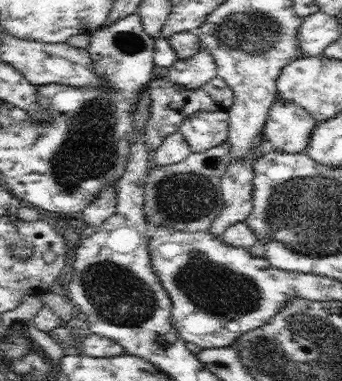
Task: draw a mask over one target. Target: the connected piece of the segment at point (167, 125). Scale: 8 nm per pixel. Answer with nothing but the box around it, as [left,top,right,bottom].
[148,76,235,154]

